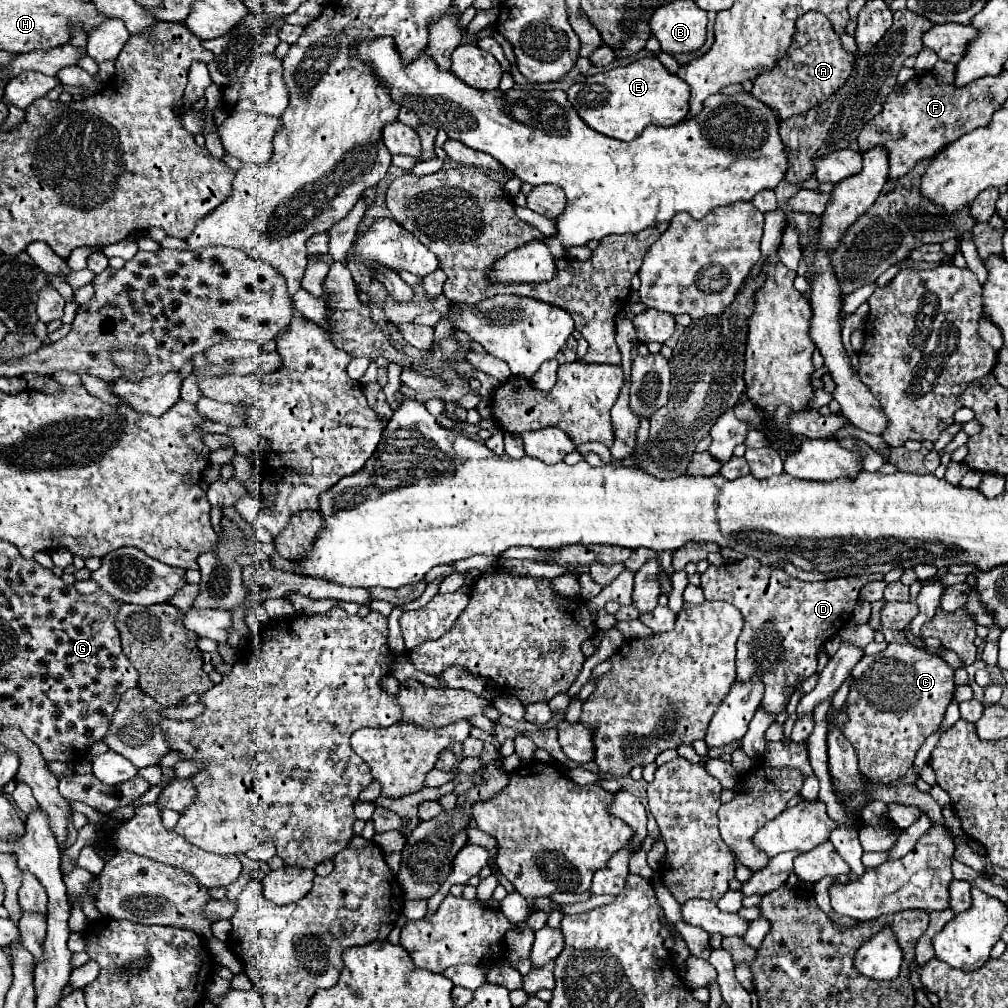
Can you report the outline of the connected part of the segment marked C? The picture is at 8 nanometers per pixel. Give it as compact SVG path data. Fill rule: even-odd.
M890 643L880 655L864 655L852 669L850 693L846 699L848 723L844 725L844 737L852 743L860 773L874 783L894 783L906 775L912 767L916 751L922 747L928 735L932 735L946 713L948 703L954 697L954 671L940 657L916 649L912 643Z

